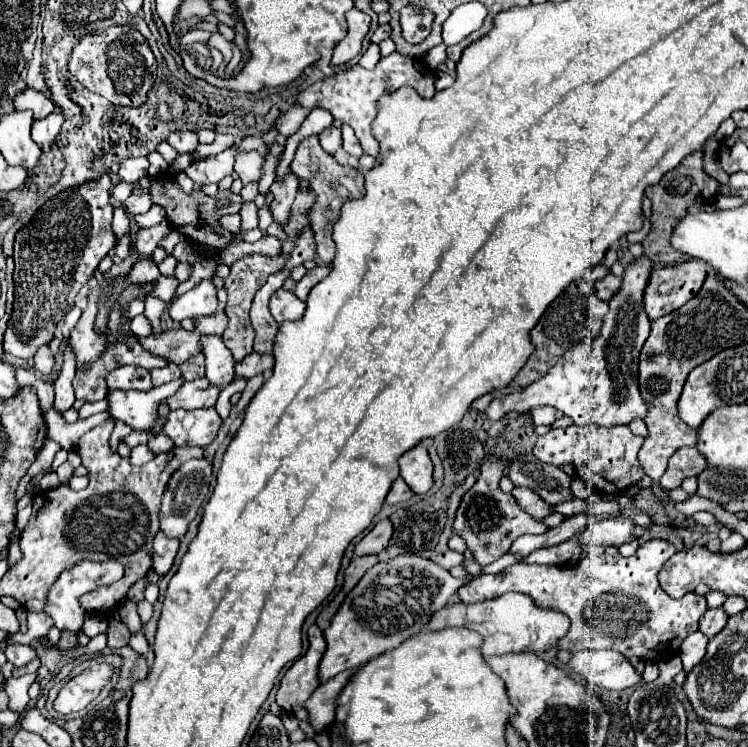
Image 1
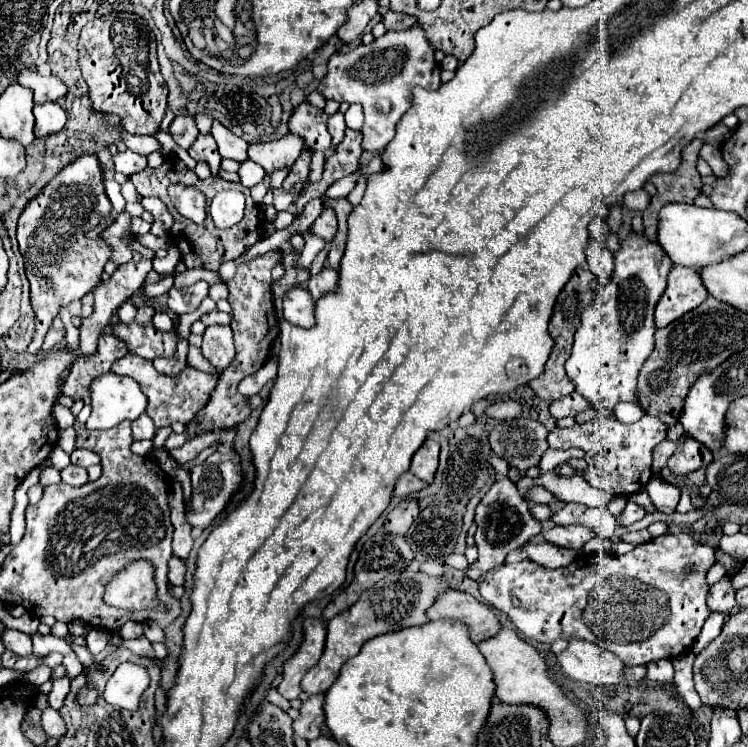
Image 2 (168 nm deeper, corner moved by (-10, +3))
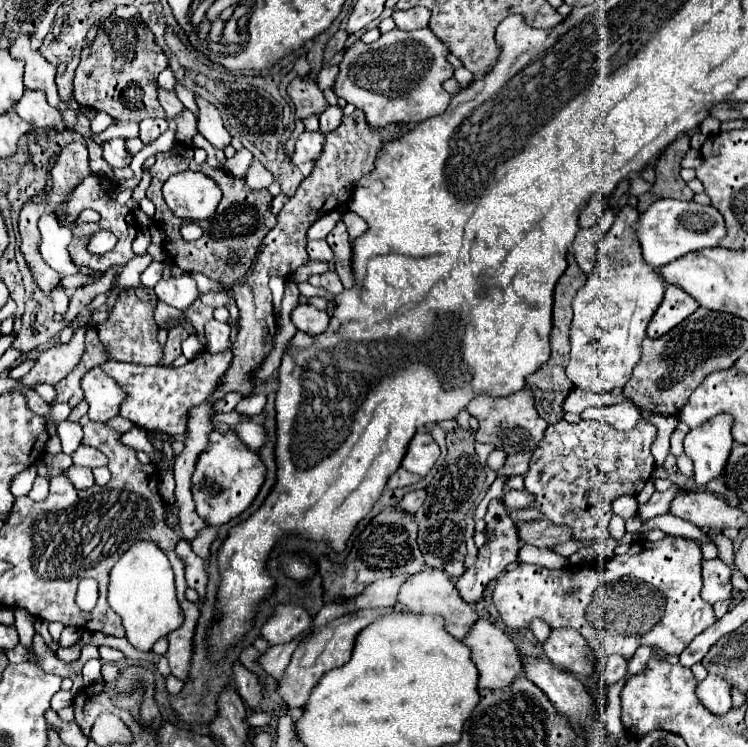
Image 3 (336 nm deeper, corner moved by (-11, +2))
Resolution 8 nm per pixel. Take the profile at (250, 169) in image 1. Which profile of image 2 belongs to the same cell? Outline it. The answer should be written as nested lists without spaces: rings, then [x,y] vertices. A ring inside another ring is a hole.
[[[214,119],[212,123],[212,129],[210,129],[210,135],[216,139],[218,143],[218,151],[222,157],[228,157],[228,159],[234,159],[238,163],[246,161],[246,149],[248,149],[248,143],[234,135],[230,129],[226,129],[218,119]]]

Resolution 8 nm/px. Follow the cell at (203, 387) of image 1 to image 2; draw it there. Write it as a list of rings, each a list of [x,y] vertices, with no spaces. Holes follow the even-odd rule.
[[[126,355],[126,357],[118,359],[112,365],[112,371],[116,371],[116,375],[128,375],[140,385],[142,393],[148,397],[146,413],[150,415],[150,419],[154,421],[156,427],[170,427],[174,421],[180,421],[184,425],[190,423],[192,415],[196,415],[206,405],[210,393],[216,387],[216,381],[218,381],[216,375],[202,373],[202,371],[196,371],[190,367],[186,367],[178,375],[162,375],[152,367],[152,361],[136,357],[136,355]]]

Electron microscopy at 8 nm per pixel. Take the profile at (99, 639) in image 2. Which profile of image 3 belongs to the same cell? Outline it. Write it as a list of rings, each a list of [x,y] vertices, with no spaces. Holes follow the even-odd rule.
[[[92,659],[84,665],[82,677],[85,686],[89,686],[102,678],[101,666],[102,664],[99,659]]]

